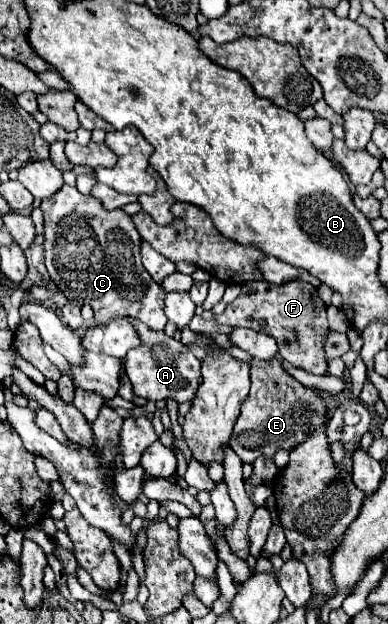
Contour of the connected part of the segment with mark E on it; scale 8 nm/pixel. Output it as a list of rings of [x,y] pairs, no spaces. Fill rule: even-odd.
[[[251,358],[249,368],[251,392],[245,400],[245,406],[241,408],[241,416],[231,438],[231,448],[243,462],[253,464],[259,456],[273,460],[277,450],[293,450],[295,446],[299,446],[299,442],[303,442],[303,438],[307,438],[307,434],[311,434],[311,430],[317,430],[319,426],[325,426],[329,422],[327,402],[313,388],[307,388],[291,378],[281,368],[281,362],[277,358]]]

